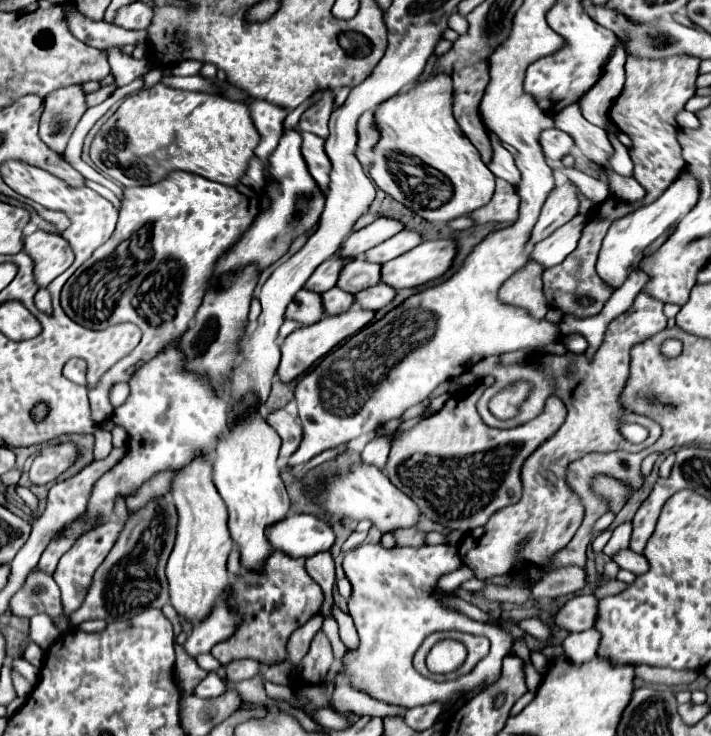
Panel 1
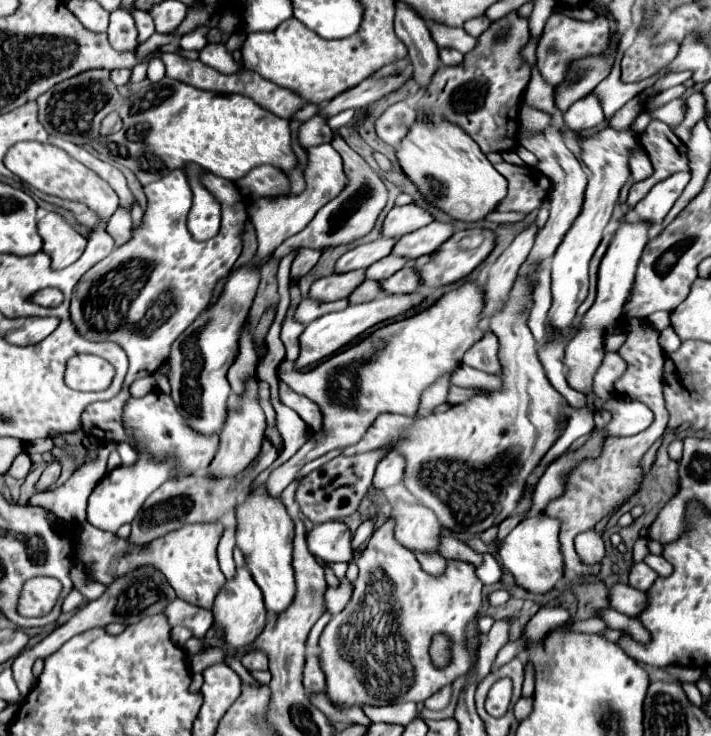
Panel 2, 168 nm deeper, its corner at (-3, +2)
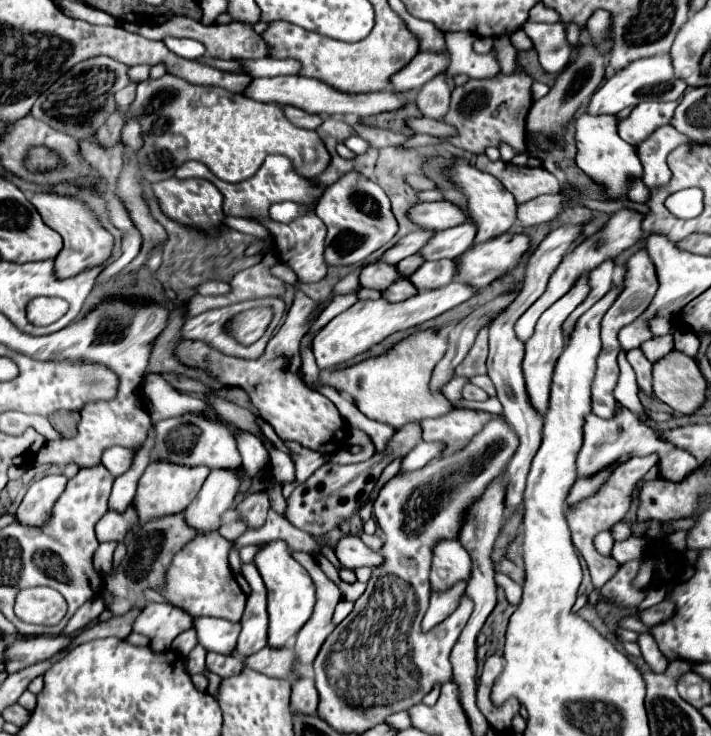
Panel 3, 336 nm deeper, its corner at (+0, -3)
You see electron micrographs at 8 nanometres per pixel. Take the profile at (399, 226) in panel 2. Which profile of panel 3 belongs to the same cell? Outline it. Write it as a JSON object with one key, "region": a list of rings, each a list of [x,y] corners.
{"region":[[[446,201],[418,203],[418,205],[410,207],[406,215],[414,225],[418,225],[422,229],[430,229],[430,231],[448,229],[448,227],[468,221],[468,215],[462,209],[458,209],[456,205],[450,205]]]}

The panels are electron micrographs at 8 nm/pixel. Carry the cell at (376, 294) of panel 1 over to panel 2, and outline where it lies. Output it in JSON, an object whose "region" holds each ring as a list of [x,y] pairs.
{"region":[[[409,262],[403,270],[399,270],[395,276],[383,280],[383,290],[393,294],[409,294],[421,288],[421,278],[413,262]]]}

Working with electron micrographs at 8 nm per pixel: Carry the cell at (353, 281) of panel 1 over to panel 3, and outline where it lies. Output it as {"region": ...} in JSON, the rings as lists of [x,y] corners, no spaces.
{"region":[[[412,255],[412,257],[406,257],[406,259],[402,259],[400,263],[396,263],[396,271],[398,271],[402,277],[410,277],[422,263],[424,263],[424,259],[420,259],[418,255]]]}

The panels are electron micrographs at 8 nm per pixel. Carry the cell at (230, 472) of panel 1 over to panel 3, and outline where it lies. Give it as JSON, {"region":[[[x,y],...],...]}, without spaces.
{"region":[[[270,541],[256,553],[254,565],[262,575],[262,581],[268,589],[268,645],[284,647],[290,637],[294,637],[300,627],[308,621],[314,607],[314,583],[306,569],[292,557],[292,551],[286,541]]]}

